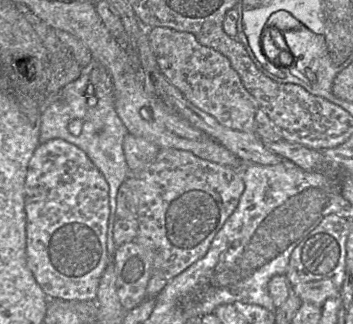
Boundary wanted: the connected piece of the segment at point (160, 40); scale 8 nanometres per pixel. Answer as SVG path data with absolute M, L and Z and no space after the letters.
M161 26L147 28L150 46L161 72L190 103L223 126L254 131L254 116L259 104L246 90L226 56L201 44L193 33Z

